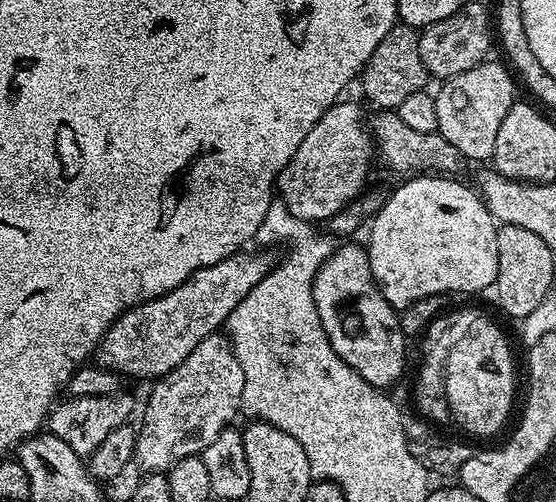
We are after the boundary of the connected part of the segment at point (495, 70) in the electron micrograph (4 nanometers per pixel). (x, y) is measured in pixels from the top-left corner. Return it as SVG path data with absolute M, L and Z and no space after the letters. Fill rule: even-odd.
M486 59L481 64L471 67L471 71L455 75L440 86L441 90L436 90L439 111L437 132L443 135L443 139L447 139L447 143L451 143L451 147L461 152L462 158L469 160L470 157L473 161L485 162L492 158L499 127L503 119L507 119L507 111L515 103L514 74L502 65L496 65L493 59Z

